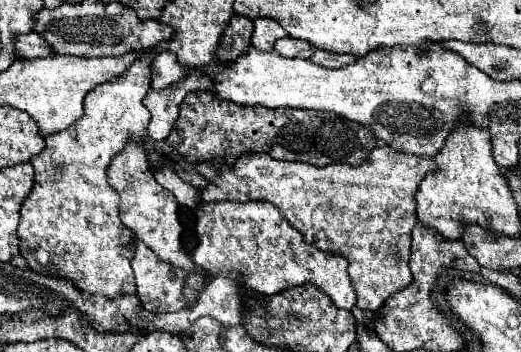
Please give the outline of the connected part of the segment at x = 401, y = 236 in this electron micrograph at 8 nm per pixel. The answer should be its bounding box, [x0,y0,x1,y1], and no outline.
[196,145,437,311]

